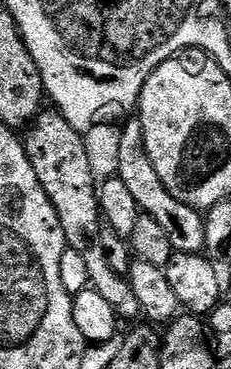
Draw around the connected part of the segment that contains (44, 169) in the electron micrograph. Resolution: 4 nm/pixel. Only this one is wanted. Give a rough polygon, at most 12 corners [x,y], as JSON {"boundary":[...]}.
{"boundary":[[56,109],[23,135],[31,169],[122,320],[141,315],[111,269],[86,136]]}

